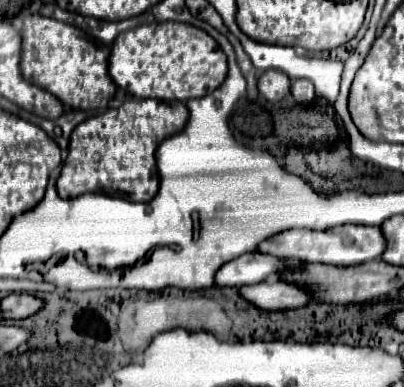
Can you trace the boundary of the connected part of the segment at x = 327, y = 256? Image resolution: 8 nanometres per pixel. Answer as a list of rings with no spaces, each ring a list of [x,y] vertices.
[[[335,226],[331,230],[285,230],[257,246],[261,254],[275,254],[277,258],[297,258],[305,262],[353,266],[359,262],[375,260],[385,250],[385,238],[379,226]]]

